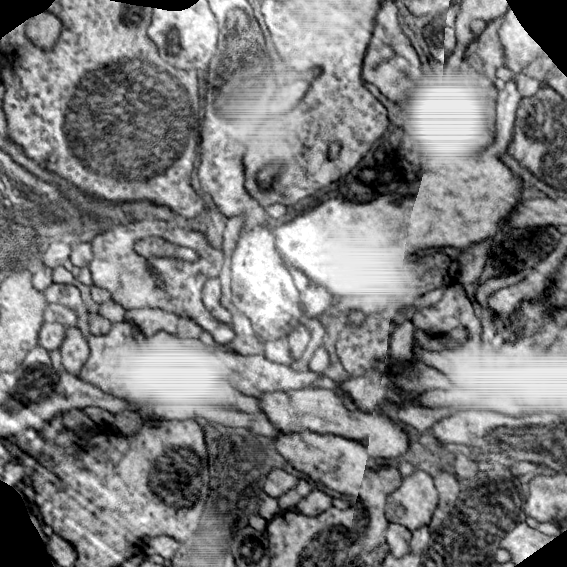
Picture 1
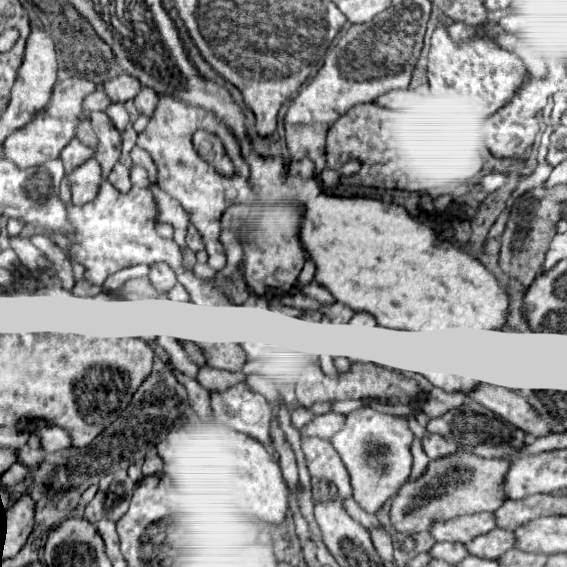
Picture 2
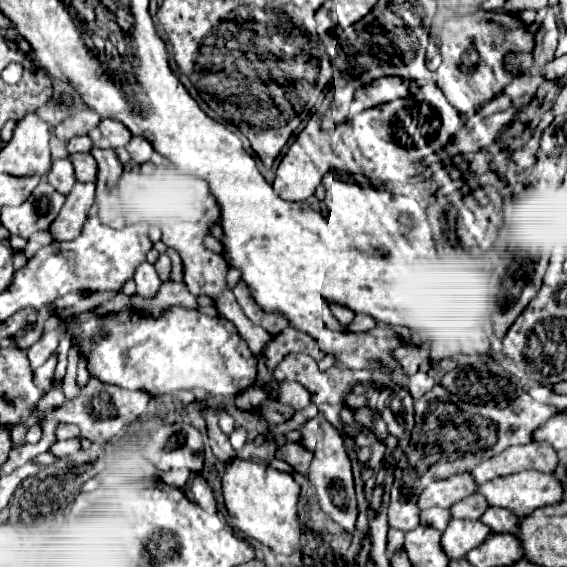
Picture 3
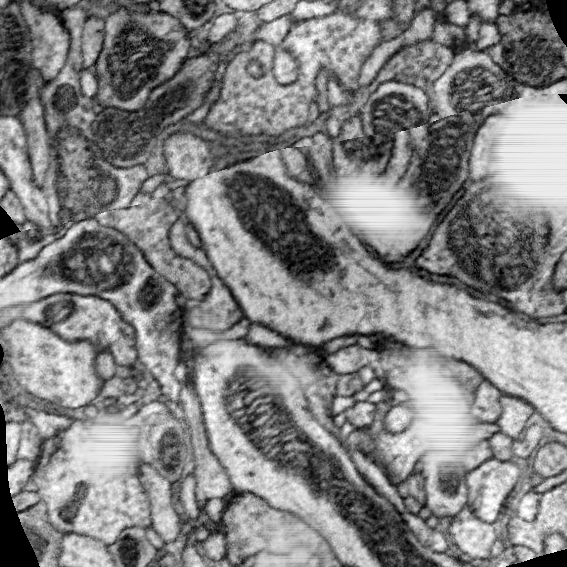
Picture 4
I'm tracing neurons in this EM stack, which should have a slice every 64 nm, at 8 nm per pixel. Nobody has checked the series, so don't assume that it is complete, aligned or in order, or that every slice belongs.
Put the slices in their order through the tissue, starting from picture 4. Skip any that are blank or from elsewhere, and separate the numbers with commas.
4, 3, 2, 1

